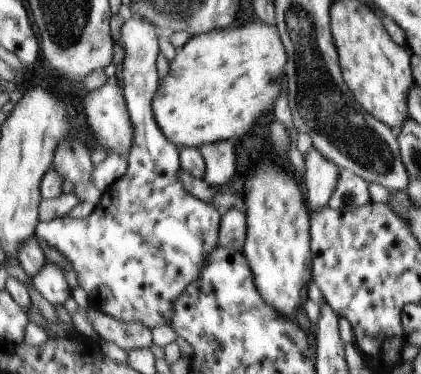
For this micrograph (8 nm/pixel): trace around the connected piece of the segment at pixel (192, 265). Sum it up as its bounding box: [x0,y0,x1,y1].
[37,16,223,330]

